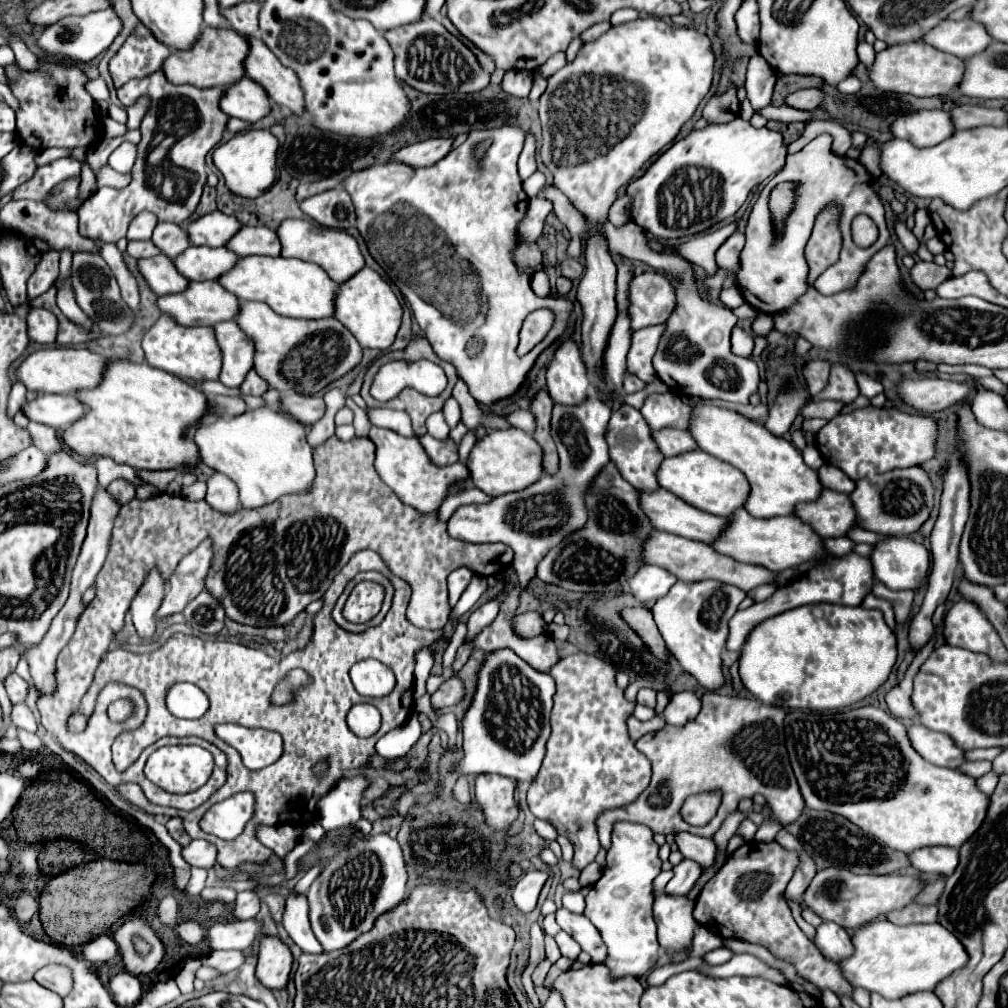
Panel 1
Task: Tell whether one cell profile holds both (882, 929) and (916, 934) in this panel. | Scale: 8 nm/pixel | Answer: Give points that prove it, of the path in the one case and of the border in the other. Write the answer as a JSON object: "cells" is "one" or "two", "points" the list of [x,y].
{"cells":"one","points":[[899,933]]}

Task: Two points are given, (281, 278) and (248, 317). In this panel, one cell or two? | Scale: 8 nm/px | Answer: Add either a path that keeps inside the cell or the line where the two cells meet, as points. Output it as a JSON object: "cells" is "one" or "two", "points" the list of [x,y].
{"cells":"two","points":[[241,302],[259,301],[262,303],[267,303],[276,313],[284,315],[284,317],[293,317],[309,320],[335,318]]}

